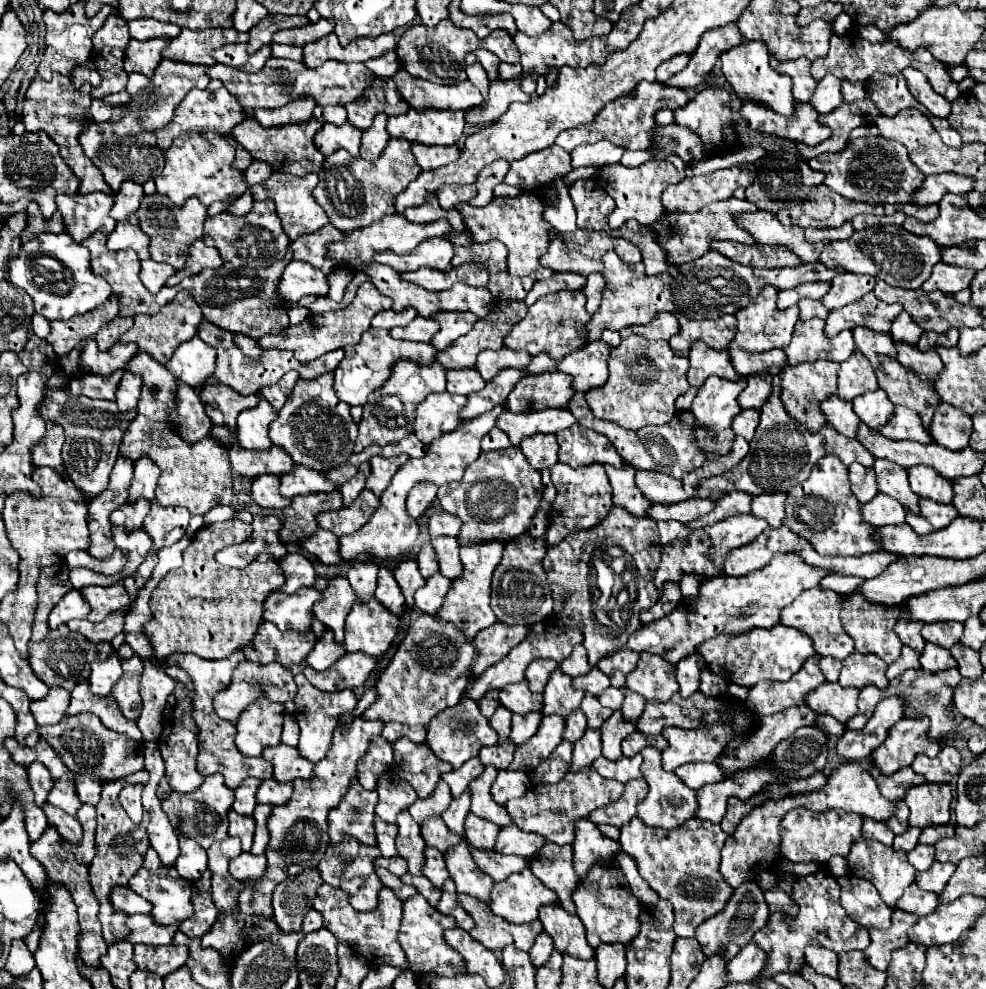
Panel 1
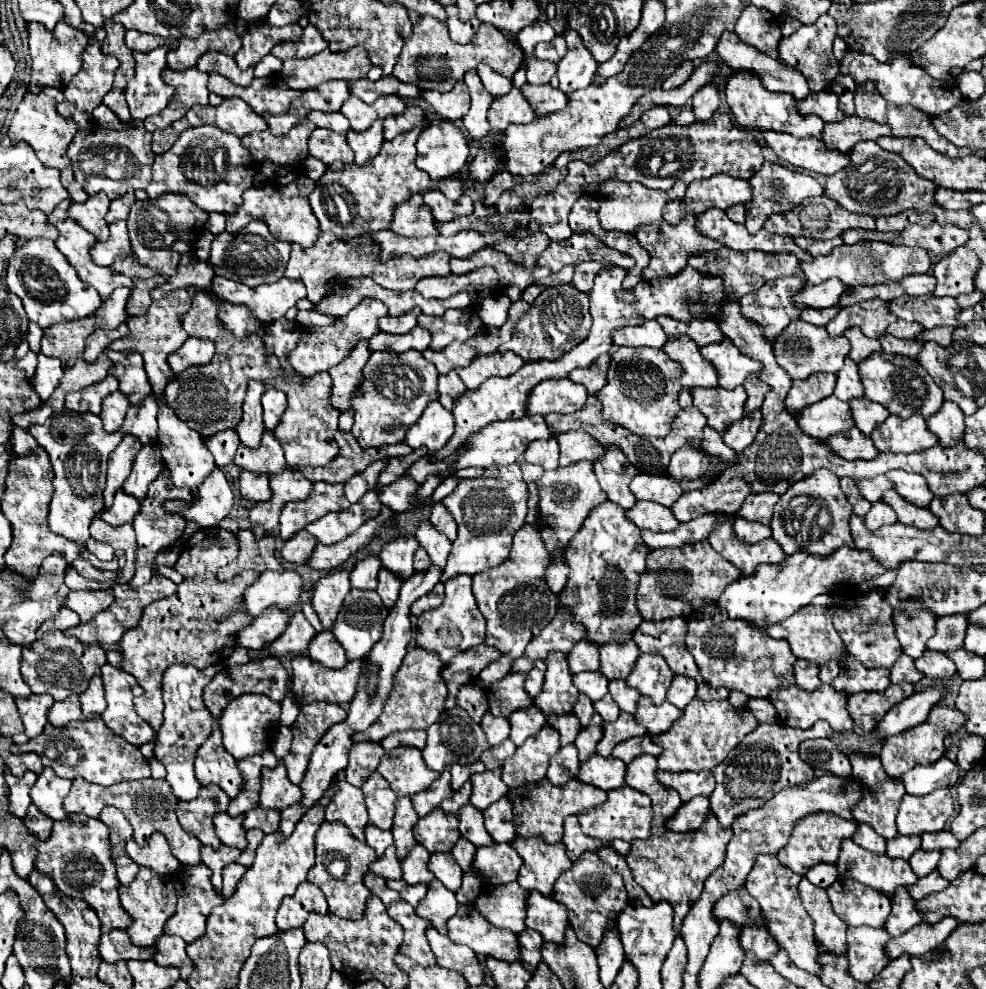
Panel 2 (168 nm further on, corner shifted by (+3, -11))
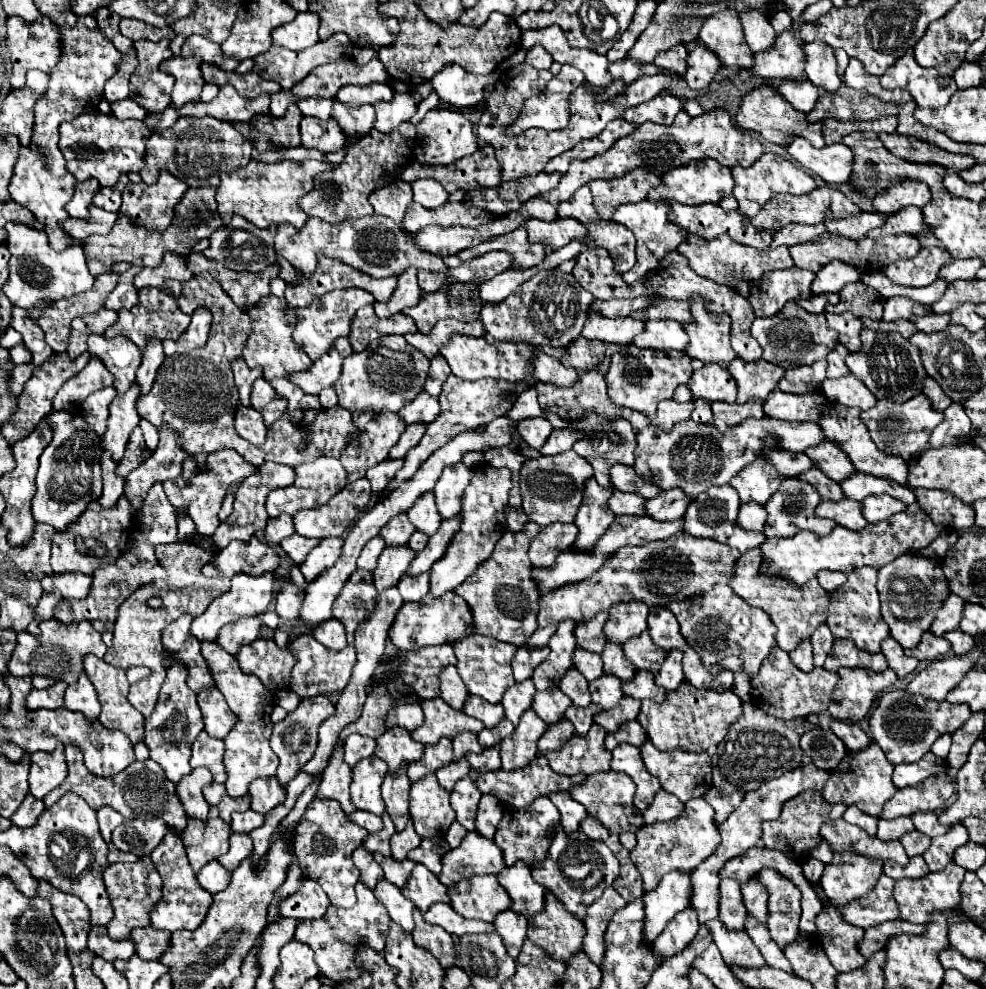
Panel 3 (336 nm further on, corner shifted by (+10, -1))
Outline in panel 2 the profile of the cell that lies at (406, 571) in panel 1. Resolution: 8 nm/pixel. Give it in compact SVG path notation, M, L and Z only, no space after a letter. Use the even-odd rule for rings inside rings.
M404 535L404 537L398 537L390 543L386 543L380 551L380 559L382 559L382 565L390 571L394 571L398 577L406 579L414 573L414 567L412 567L412 559L414 559L414 553L418 549L418 541L414 535Z

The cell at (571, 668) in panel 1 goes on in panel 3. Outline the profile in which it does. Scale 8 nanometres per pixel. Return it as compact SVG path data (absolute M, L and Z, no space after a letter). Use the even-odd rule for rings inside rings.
M597 613L593 619L589 619L583 625L575 627L575 641L577 647L593 651L593 653L601 653L605 647L605 637L603 637L603 625L607 621L609 613Z

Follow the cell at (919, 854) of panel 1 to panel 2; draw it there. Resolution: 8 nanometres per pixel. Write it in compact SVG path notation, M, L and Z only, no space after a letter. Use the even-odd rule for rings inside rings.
M918 849L910 857L910 865L912 865L912 871L918 877L926 877L930 871L936 869L938 859L940 859L940 851L922 851L922 849Z

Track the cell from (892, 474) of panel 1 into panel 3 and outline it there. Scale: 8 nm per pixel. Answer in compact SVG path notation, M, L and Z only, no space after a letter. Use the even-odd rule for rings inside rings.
M821 443L817 447L809 447L805 453L813 461L817 461L817 467L823 473L827 473L827 477L831 477L837 483L851 477L851 473L857 473L855 465L847 461L847 453L843 453L835 443Z

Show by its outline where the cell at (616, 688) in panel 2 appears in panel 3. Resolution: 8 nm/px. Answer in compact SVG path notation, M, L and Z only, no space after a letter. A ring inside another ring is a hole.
M611 643L605 645L601 657L603 657L605 673L613 673L615 677L619 677L621 683L631 681L631 677L635 675L635 667L623 657L621 645L611 645Z

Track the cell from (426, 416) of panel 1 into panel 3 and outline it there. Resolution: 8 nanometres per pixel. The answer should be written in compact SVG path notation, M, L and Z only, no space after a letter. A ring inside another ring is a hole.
M419 393L419 397L415 397L415 401L407 403L401 411L399 417L407 423L423 423L429 425L431 421L435 421L435 417L439 417L439 401L437 397L431 397L429 393Z

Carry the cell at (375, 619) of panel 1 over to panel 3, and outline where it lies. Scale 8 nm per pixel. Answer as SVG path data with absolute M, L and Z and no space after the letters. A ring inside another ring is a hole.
M357 569L347 585L343 585L341 595L333 605L333 619L341 621L347 631L347 643L353 643L355 629L367 621L367 617L375 611L377 605L377 589L373 585L373 573L365 569Z

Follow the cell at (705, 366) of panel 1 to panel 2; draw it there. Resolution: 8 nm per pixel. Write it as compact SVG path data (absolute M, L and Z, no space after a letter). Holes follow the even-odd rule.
M682 335L682 337L672 337L666 341L666 345L662 347L662 351L666 355L670 355L670 359L678 361L684 369L682 375L682 385L684 387L714 387L718 385L716 375L714 375L714 367L710 367L710 363L706 363L700 357L700 349L698 345Z

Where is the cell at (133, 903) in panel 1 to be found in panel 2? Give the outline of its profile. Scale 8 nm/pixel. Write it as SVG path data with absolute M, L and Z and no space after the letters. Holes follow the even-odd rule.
M68 815L62 821L54 821L52 835L48 841L36 843L38 855L34 859L34 869L48 875L54 885L72 899L86 901L102 921L102 933L110 929L126 929L130 917L122 911L118 899L118 877L116 865L110 855L110 839L108 827L100 819L92 819L86 815Z

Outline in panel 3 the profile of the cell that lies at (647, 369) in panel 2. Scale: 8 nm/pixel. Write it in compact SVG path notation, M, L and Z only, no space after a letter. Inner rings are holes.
M627 345L621 351L611 355L611 365L605 375L609 397L615 405L627 407L647 417L655 417L657 403L663 399L671 399L677 385L687 383L691 377L691 359L681 351L657 351L657 349L639 349L635 345Z

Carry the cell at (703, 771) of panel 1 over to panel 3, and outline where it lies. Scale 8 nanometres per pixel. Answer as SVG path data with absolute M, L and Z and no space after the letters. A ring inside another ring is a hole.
M647 741L641 747L641 757L643 757L647 771L659 779L661 787L667 793L679 797L683 803L687 803L693 797L701 797L703 793L707 793L707 789L711 789L711 757L709 757L709 753L659 751L651 745L651 741Z

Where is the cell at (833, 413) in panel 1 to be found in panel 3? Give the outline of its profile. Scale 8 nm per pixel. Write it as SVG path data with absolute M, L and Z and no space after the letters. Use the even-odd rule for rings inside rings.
M775 389L765 401L765 415L781 421L819 421L823 405L827 407L829 401L821 391L795 397L793 393Z

